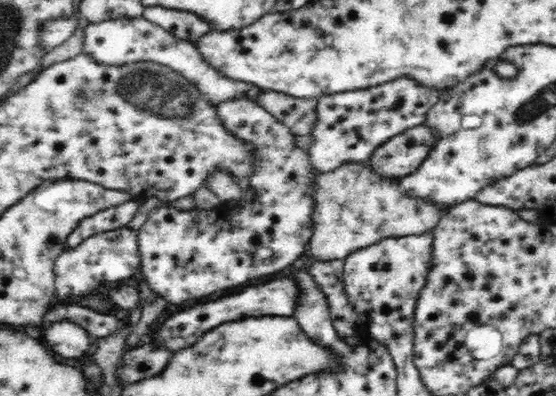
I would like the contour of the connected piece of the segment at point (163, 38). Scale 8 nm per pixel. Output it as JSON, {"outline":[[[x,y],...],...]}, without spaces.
{"outline":[[[143,16],[92,22],[85,27],[84,33],[85,54],[89,55],[96,63],[106,66],[122,66],[142,60],[162,64],[194,82],[197,89],[216,107],[223,102],[239,98],[254,101],[256,95],[262,91],[252,83],[226,78],[222,71],[214,70],[214,67],[210,66],[210,62],[206,62],[206,59],[202,58],[194,43],[174,38],[170,32],[154,22],[146,20]]]}

